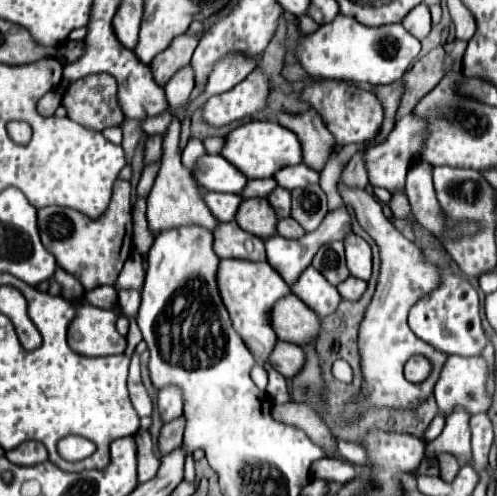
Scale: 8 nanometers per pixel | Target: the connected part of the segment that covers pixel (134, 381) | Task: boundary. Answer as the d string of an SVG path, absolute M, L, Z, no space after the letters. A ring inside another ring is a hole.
M134 354L132 362L130 362L128 394L130 394L130 402L132 402L132 406L134 406L134 410L138 412L140 418L152 414L152 402L150 402L150 398L146 394L146 388L142 386L142 380L140 380L140 360L138 360L138 354Z

